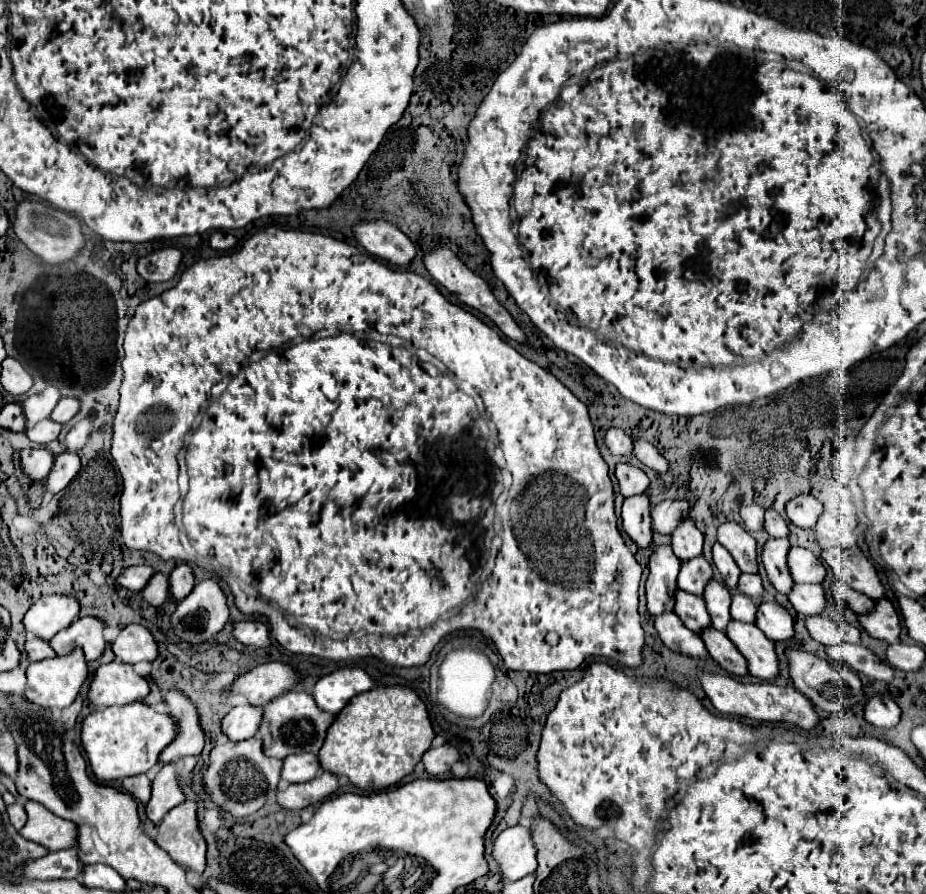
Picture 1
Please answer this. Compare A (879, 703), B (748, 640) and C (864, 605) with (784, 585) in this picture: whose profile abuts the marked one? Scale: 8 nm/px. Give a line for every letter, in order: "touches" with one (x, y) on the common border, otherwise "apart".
A: apart
B: apart
C: apart

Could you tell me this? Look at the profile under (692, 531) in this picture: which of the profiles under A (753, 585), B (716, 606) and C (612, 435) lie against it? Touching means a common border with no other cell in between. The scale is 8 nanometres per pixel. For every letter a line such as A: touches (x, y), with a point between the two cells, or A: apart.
A: apart
B: apart
C: apart

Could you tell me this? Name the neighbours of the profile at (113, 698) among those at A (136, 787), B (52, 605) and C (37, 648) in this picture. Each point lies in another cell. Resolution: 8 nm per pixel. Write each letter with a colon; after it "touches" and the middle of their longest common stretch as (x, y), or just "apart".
A: apart
B: apart
C: apart

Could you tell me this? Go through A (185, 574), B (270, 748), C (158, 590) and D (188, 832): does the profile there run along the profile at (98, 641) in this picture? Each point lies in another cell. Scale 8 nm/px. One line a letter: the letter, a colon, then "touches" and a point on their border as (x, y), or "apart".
A: apart
B: apart
C: apart
D: apart

